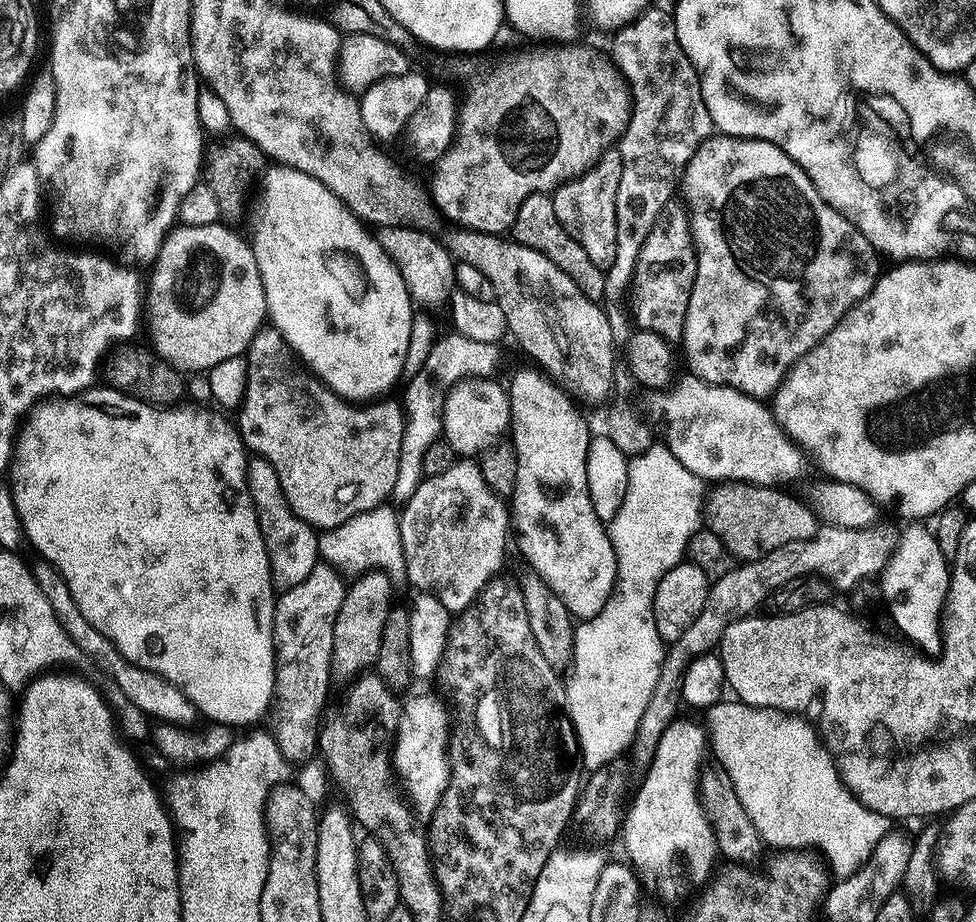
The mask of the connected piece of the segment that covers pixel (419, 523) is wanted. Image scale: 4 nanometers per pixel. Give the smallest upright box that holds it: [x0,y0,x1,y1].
[399,460,510,614]

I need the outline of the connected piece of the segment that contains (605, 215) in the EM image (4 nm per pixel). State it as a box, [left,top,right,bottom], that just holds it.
[551,147,622,270]

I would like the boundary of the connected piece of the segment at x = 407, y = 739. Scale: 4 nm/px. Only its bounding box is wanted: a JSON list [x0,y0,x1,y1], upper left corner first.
[394,696,452,821]

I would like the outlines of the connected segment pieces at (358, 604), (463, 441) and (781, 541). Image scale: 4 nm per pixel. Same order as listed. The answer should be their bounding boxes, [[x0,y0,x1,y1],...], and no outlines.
[[332,570,394,678],[442,378,512,458],[704,482,818,561]]

